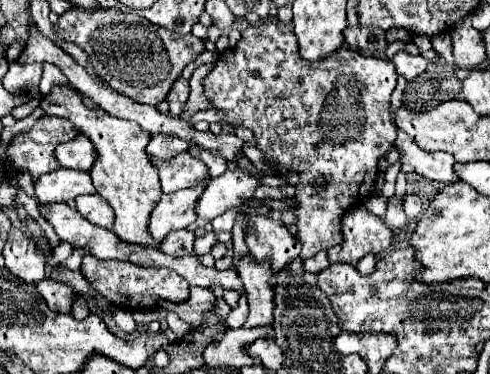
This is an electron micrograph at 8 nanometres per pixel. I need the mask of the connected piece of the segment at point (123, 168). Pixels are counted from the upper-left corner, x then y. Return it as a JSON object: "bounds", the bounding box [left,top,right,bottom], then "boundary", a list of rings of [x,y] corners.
{"bounds":[41,86,161,248],"boundary":[[[53,86],[51,94],[43,98],[41,108],[49,116],[67,118],[75,124],[77,132],[83,132],[89,136],[89,140],[95,144],[99,158],[95,160],[91,168],[91,178],[95,190],[109,202],[109,206],[115,210],[115,228],[113,232],[129,242],[129,244],[141,244],[149,248],[161,246],[151,234],[149,234],[149,212],[157,206],[161,198],[161,184],[155,166],[151,164],[145,146],[149,144],[151,134],[141,130],[137,122],[121,120],[105,110],[93,110],[87,108],[81,100],[81,96],[71,86]]]}

